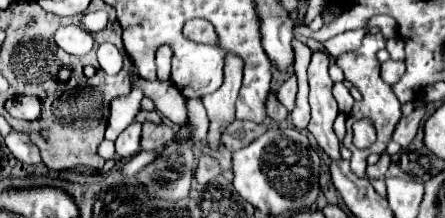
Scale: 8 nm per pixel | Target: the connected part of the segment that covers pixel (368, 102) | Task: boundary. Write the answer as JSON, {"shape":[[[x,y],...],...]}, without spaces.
{"shape":[[[368,33],[356,52],[351,51],[343,57],[336,58],[337,65],[343,71],[344,79],[350,81],[350,83],[362,93],[362,101],[352,107],[352,111],[350,111],[350,115],[348,115],[348,119],[346,119],[346,129],[350,129],[356,119],[366,117],[366,119],[370,119],[370,121],[374,123],[374,127],[376,127],[376,137],[378,137],[378,141],[376,141],[378,147],[368,147],[368,149],[348,147],[348,149],[352,151],[350,167],[352,167],[352,173],[354,173],[356,177],[366,177],[366,157],[368,157],[370,153],[382,153],[382,151],[386,149],[386,145],[388,145],[388,141],[392,139],[392,133],[394,133],[394,129],[396,129],[396,125],[398,125],[398,119],[400,119],[400,115],[402,115],[402,113],[400,113],[400,101],[396,99],[392,87],[386,85],[386,83],[380,79],[380,63],[376,61],[376,53],[378,53],[380,49],[384,49],[384,47],[386,47],[386,39],[384,39],[384,37],[374,37],[374,35]]]}

